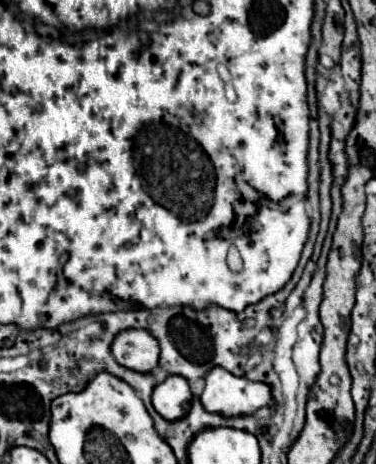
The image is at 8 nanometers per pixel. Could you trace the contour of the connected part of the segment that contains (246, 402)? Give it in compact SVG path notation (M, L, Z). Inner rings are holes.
M215 366L205 376L205 390L201 404L209 412L223 412L225 416L255 414L261 406L269 404L269 394L261 394L263 382L233 376L221 366Z

